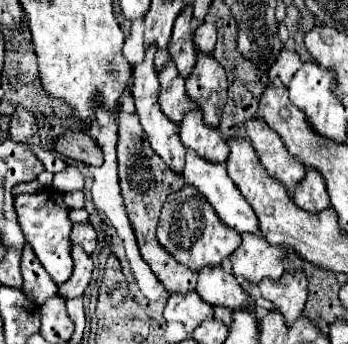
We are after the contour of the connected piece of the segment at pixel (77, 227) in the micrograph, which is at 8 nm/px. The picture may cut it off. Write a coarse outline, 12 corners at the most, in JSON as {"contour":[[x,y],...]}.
{"contour":[[89,221],[75,223],[71,241],[91,255],[97,229]]}

